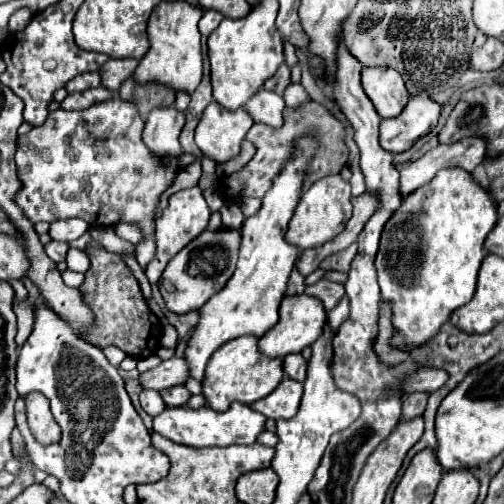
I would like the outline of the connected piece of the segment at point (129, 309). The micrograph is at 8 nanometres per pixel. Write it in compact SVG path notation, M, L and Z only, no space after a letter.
M89 246L85 248L91 266L85 272L85 282L79 286L83 300L89 304L91 312L95 314L95 322L91 324L89 330L85 330L83 340L97 348L107 348L107 346L117 346L123 350L127 356L133 356L137 360L143 360L151 356L161 338L161 322L159 318L149 310L139 282L129 270L129 266L123 262L121 256L107 252L101 246Z

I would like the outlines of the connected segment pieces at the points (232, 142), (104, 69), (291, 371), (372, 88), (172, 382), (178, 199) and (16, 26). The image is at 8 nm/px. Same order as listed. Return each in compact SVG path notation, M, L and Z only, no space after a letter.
M211 102L195 128L195 144L201 148L203 156L221 164L239 154L239 146L251 126L253 118L245 108L227 110Z
M123 58L123 60L109 60L105 62L105 66L101 66L99 74L101 74L101 84L113 92L119 90L119 86L135 72L139 60L133 60L133 58Z
M287 354L283 358L285 374L297 382L305 382L307 376L307 360L301 354Z
M363 68L361 86L381 118L393 118L401 114L409 100L405 82L393 68Z
M173 356L171 360L161 362L157 368L141 374L141 384L143 388L151 388L151 390L163 390L163 388L171 388L171 386L179 386L185 384L189 380L189 366L183 358Z
M199 186L187 188L187 190L179 190L169 198L169 206L163 210L163 214L159 216L159 220L155 222L155 258L145 266L145 276L149 278L151 284L157 284L157 280L161 278L165 266L169 264L169 260L189 242L193 240L197 234L201 234L207 228L209 222L209 206L203 198L203 192Z
M25 8L17 10L17 12L9 18L9 24L7 24L9 30L23 30L23 28L29 24L31 16L33 16L33 14L29 14L29 10L25 10Z

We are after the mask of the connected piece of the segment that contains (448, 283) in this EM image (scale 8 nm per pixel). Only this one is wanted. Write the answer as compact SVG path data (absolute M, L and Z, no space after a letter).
M441 170L441 174L437 174L437 178L433 178L433 182L417 188L413 194L409 194L409 198L403 198L403 204L397 208L397 214L393 214L393 218L385 224L385 230L381 234L381 246L379 246L379 252L377 252L377 260L375 260L375 268L377 268L377 274L379 274L379 286L381 286L381 296L383 300L387 300L391 304L391 322L393 322L393 336L389 338L389 344L391 348L397 348L397 350L415 350L415 348L423 348L429 340L433 340L441 326L449 320L451 312L465 306L473 294L475 294L475 282L477 282L477 272L479 272L479 266L481 266L481 260L485 258L483 254L483 242L487 238L487 234L491 232L491 228L495 226L497 222L497 208L489 196L489 192L485 188L481 188L481 184L471 176L471 174L465 174L465 170Z

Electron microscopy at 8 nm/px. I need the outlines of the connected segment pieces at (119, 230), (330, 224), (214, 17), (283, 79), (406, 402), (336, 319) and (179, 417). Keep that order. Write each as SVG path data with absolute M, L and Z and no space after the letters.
M127 222L125 224L117 224L117 226L113 226L113 230L115 230L117 236L121 236L123 240L129 240L133 244L137 244L137 242L143 240L143 232L137 230L137 226L133 222L129 222L129 224Z
M339 174L333 176L325 176L321 180L317 180L299 200L295 214L289 222L289 230L287 230L287 240L295 246L299 246L301 250L307 248L317 248L323 246L325 242L333 240L343 228L345 222L351 218L351 184L347 180L343 180Z
M205 10L205 12L203 12L203 18L201 18L201 22L199 22L201 34L203 34L203 36L209 36L209 34L219 26L221 20L223 20L223 14L221 14L221 12L217 12L217 10Z
M283 62L283 64L277 68L277 74L273 74L273 76L263 84L263 88L273 90L273 92L277 92L277 94L283 94L285 88L289 86L289 82L291 82L291 78L289 78L289 66Z
M417 392L417 394L409 394L409 398L403 398L403 420L413 420L421 416L427 406L427 396L429 394L425 392Z
M343 298L343 300L339 302L339 306L333 308L333 310L327 314L327 324L329 324L329 328L331 328L333 334L337 332L337 326L345 320L347 310L349 310L349 302L347 302L347 298Z
M233 402L229 410L215 412L209 406L191 410L187 406L165 408L153 418L153 430L177 444L209 448L209 446L231 446L231 444L255 444L255 438L265 430L265 416L251 410L247 404Z

